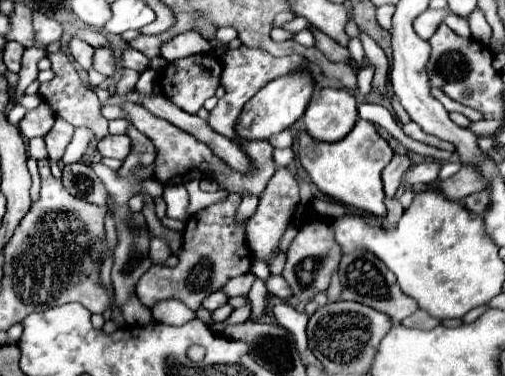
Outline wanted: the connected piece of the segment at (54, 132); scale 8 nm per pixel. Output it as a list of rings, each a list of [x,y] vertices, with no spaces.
[[[57,118],[55,126],[49,130],[49,134],[45,136],[45,144],[47,144],[47,152],[49,152],[49,160],[59,162],[67,144],[73,138],[73,126],[69,126],[65,120]]]

